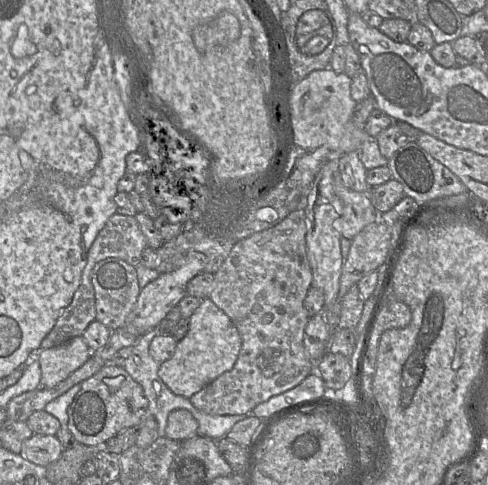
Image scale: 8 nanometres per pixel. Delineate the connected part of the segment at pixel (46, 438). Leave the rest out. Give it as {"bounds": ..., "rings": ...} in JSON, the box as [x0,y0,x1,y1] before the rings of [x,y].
{"bounds":[20,434,64,467],"rings":[[[33,434],[22,444],[20,456],[36,465],[48,467],[64,451],[56,436]]]}

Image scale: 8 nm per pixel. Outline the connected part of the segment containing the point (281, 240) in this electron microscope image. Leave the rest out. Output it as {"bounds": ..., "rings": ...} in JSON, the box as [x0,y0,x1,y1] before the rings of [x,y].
{"bounds":[190,209,315,415],"rings":[[[304,209],[291,212],[275,226],[252,234],[234,244],[228,257],[215,273],[214,288],[209,299],[229,316],[242,339],[241,350],[234,367],[221,374],[199,392],[190,402],[210,415],[252,415],[252,410],[272,396],[300,384],[315,371],[304,347],[304,332],[309,316],[304,299],[312,286],[312,271],[307,256],[306,214]]]}

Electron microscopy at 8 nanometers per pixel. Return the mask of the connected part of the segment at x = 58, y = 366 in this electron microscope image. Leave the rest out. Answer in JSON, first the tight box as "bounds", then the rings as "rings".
{"bounds":[33,336,92,389],"rings":[[[82,336],[54,348],[39,350],[33,358],[38,360],[41,368],[40,388],[49,389],[67,379],[92,353]]]}

